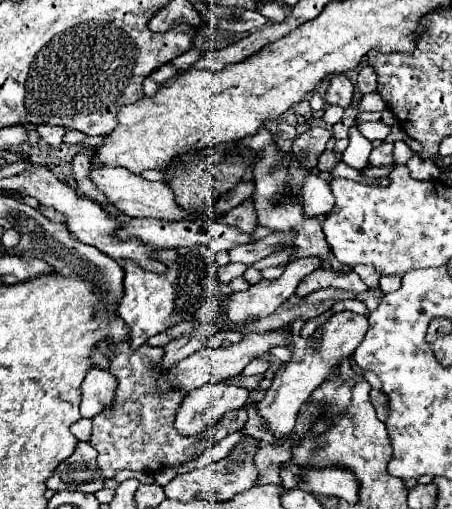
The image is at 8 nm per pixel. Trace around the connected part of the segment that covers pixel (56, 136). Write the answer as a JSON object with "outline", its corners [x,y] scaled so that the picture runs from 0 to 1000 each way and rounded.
{"outline":[[[84,246],[80,250],[88,273],[97,273],[106,285],[128,289],[137,281],[137,265],[142,265],[142,250],[111,250],[111,246]]]}

